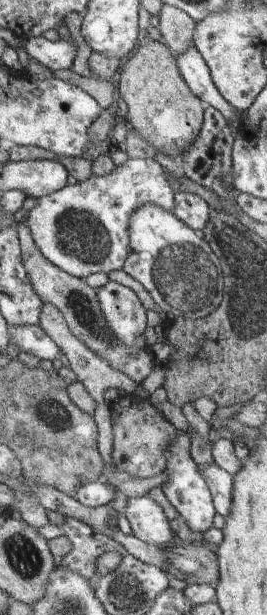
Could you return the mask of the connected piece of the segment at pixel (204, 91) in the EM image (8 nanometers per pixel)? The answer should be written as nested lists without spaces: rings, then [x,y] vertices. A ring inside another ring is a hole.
[[[194,43],[188,47],[186,52],[175,53],[175,57],[181,75],[189,87],[205,102],[206,106],[211,105],[222,111],[229,123],[239,119],[239,111],[216,88],[209,66]]]

